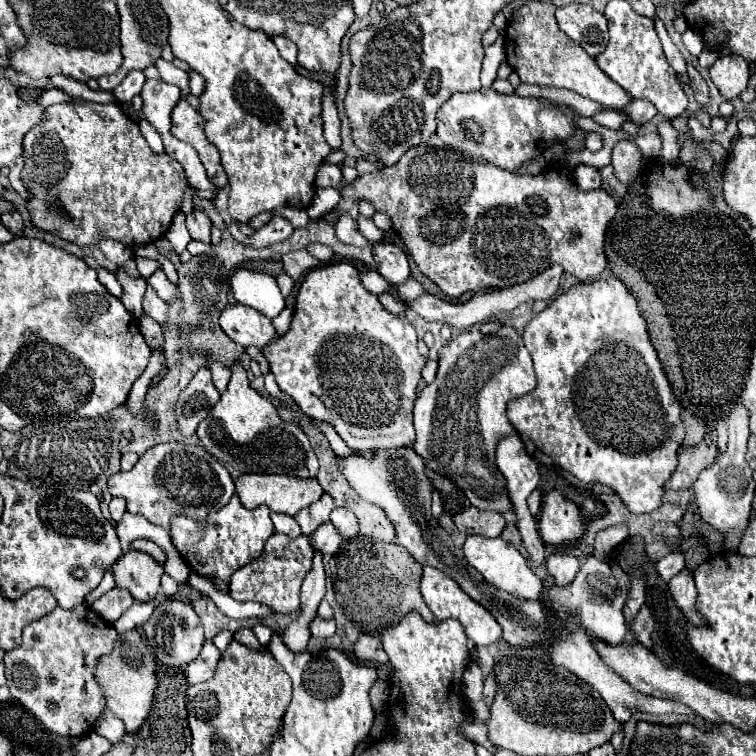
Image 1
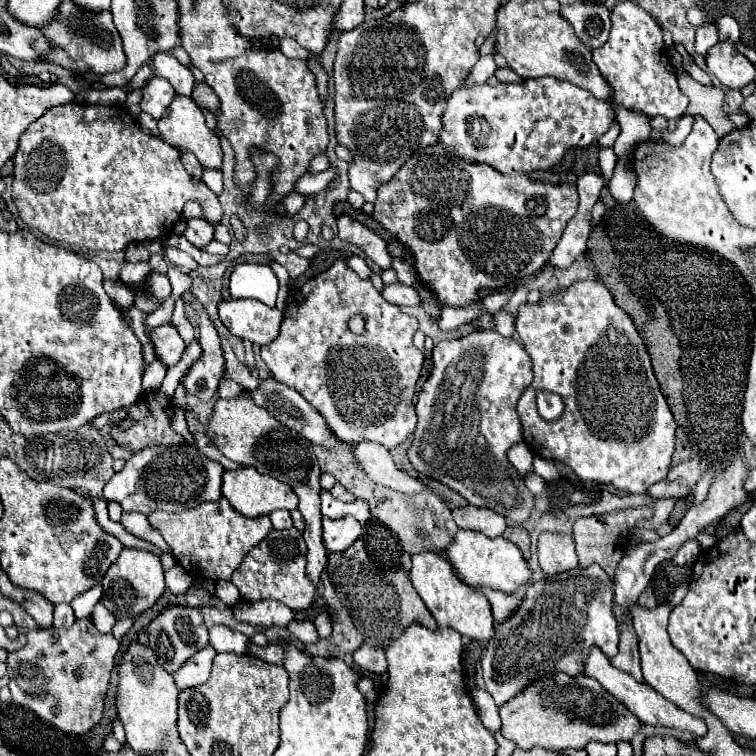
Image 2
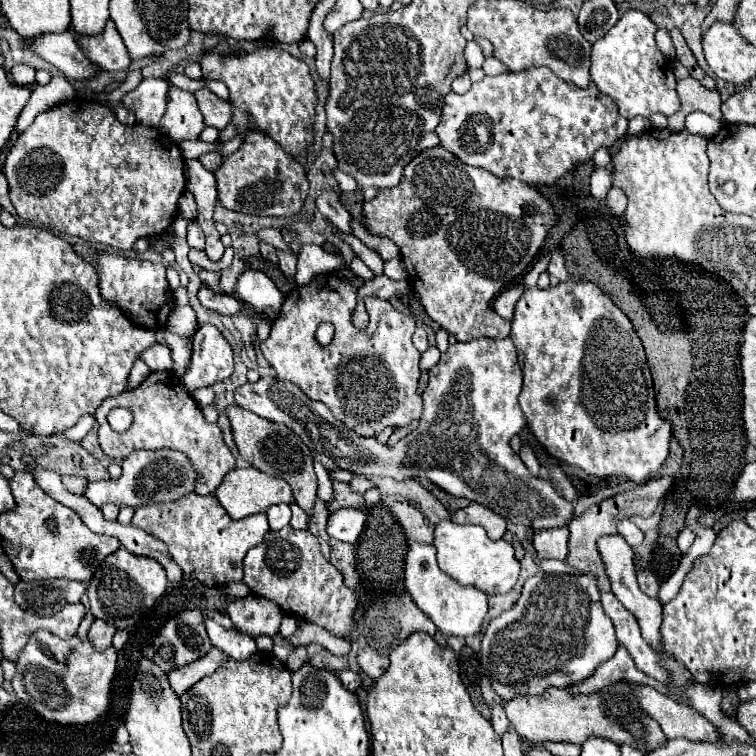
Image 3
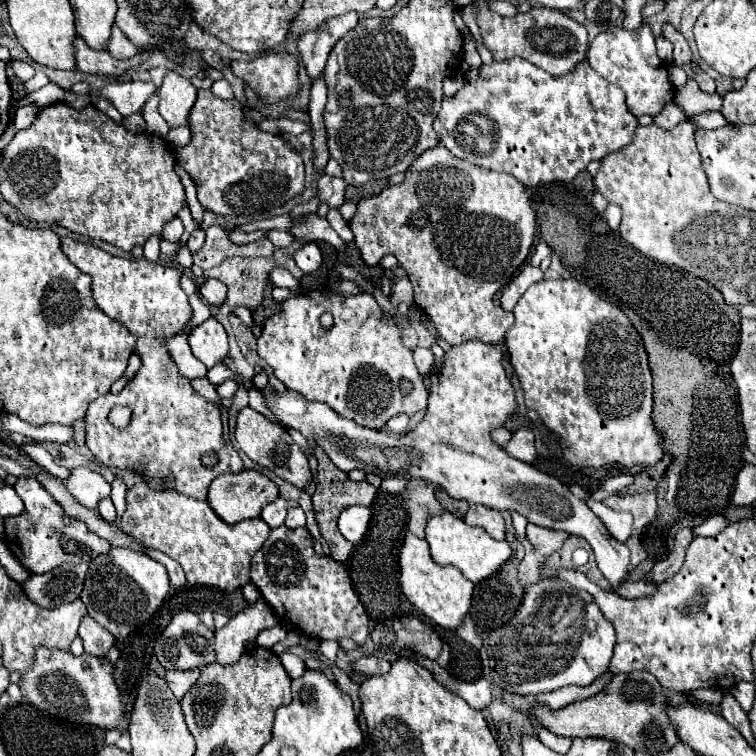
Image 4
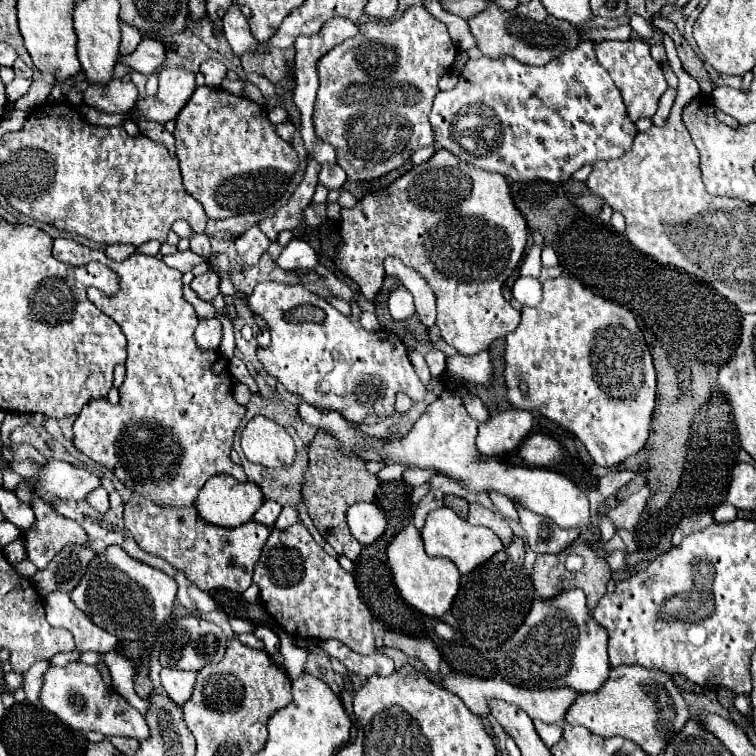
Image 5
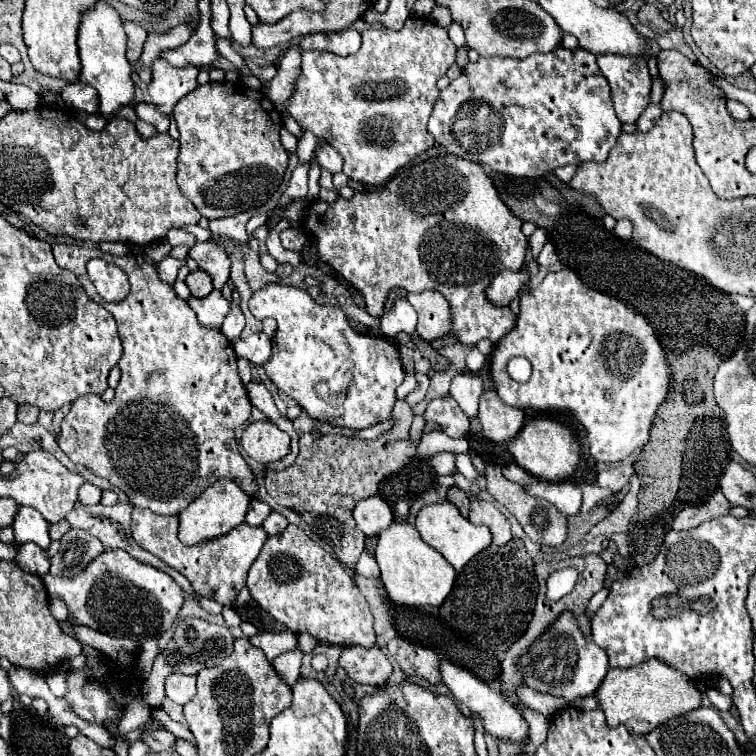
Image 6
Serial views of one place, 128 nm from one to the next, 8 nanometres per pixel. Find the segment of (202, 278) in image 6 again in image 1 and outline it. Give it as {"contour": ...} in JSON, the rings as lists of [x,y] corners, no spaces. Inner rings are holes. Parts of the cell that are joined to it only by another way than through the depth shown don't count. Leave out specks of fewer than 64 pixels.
{"contour":[[[228,304],[228,310],[222,310],[220,316],[222,330],[242,346],[262,348],[272,338],[276,338],[276,328],[270,318],[246,304]]]}

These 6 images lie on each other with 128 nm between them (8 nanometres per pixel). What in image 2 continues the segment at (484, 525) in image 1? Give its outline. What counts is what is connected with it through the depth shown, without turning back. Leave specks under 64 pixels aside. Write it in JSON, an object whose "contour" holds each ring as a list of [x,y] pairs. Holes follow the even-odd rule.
{"contour":[[[464,506],[452,510],[454,522],[458,528],[468,528],[468,530],[480,530],[488,538],[496,538],[506,530],[506,520],[504,516],[488,510],[488,508],[476,508],[476,506]]]}

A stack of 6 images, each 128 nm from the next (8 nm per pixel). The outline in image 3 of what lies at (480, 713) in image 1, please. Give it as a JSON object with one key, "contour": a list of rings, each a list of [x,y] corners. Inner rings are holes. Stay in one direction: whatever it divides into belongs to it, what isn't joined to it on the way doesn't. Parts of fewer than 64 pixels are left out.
{"contour":[[[502,706],[492,708],[492,720],[490,720],[490,722],[492,722],[492,726],[494,726],[494,730],[496,730],[498,736],[502,736],[502,734],[508,730],[508,726],[510,726],[510,722],[508,722],[506,712],[504,712]]]}

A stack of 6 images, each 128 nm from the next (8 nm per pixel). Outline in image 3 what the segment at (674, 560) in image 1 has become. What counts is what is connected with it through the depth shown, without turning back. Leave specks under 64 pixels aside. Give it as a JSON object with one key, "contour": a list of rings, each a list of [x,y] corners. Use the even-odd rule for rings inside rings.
{"contour":[[[684,528],[684,530],[680,532],[680,536],[678,536],[678,548],[680,548],[682,554],[692,546],[694,538],[696,538],[696,532],[694,532],[692,528]]]}

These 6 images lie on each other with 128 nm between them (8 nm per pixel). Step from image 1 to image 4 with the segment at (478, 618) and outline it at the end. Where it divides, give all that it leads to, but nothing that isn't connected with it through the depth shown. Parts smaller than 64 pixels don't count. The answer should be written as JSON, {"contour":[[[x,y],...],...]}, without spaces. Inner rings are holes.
{"contour":[[[410,531],[404,536],[398,566],[400,566],[400,588],[404,596],[410,600],[410,604],[438,626],[446,630],[456,630],[468,616],[474,584],[468,578],[464,578],[464,574],[454,566],[436,564],[430,556],[428,542],[424,538],[414,536]]]}

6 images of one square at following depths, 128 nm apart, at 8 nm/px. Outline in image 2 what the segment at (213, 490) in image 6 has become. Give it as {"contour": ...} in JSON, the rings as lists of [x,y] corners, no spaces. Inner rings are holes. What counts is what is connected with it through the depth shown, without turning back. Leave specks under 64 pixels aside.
{"contour":[[[172,408],[170,423],[172,428],[182,435],[187,443],[195,443],[192,434],[188,431],[185,414],[181,408]],[[238,468],[238,470],[226,470],[222,476],[222,496],[232,504],[234,510],[238,510],[242,516],[262,516],[262,514],[270,514],[278,508],[284,510],[294,510],[298,506],[298,498],[294,494],[294,490],[272,478],[272,476],[264,476],[260,472],[256,472],[256,468]]]}

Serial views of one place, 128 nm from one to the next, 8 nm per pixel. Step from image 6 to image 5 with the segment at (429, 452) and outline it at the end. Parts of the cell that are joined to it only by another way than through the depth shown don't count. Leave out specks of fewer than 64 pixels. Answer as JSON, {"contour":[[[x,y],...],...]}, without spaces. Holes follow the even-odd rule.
{"contour":[[[393,464],[384,467],[377,473],[377,476],[381,482],[400,481],[403,473],[408,469],[407,466],[402,464]]]}

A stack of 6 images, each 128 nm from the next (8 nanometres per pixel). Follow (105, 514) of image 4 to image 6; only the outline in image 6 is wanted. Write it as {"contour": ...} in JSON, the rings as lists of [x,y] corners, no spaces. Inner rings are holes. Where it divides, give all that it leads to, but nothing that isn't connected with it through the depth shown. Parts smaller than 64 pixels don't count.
{"contour":[[[84,482],[78,488],[78,502],[82,504],[98,504],[100,502],[100,490],[88,482]]]}

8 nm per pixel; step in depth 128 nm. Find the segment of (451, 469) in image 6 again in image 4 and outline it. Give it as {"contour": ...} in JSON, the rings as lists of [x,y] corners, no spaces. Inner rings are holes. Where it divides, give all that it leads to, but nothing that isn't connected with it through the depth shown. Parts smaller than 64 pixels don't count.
{"contour":[[[390,476],[390,478],[384,478],[382,480],[382,486],[380,490],[388,492],[388,494],[398,494],[406,488],[406,484],[410,482],[410,478],[404,478],[404,476]]]}

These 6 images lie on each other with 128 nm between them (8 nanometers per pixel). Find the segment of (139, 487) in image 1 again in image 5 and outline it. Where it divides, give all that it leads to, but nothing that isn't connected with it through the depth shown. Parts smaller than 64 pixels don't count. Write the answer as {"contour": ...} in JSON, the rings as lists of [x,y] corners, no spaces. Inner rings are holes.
{"contour":[[[46,460],[40,466],[40,472],[36,478],[22,480],[14,494],[24,502],[32,504],[32,498],[38,496],[46,504],[54,506],[56,500],[68,502],[68,500],[86,500],[86,496],[100,486],[100,478],[76,468],[68,462],[60,460]]]}

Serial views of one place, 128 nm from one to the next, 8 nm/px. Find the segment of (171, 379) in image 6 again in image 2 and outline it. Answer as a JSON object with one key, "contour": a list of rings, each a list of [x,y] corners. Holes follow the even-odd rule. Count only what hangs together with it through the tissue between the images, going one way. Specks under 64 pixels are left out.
{"contour":[[[124,262],[118,272],[118,280],[132,290],[146,290],[146,280],[150,272],[152,270],[148,262]],[[160,390],[156,392],[144,392],[144,396],[126,408],[126,418],[132,418],[134,424],[126,430],[120,428],[120,422],[112,422],[110,424],[110,436],[112,440],[126,448],[126,450],[132,450],[132,452],[138,452],[146,446],[182,446],[184,444],[184,438],[170,426],[170,412],[172,412],[174,404],[168,396],[164,396]]]}

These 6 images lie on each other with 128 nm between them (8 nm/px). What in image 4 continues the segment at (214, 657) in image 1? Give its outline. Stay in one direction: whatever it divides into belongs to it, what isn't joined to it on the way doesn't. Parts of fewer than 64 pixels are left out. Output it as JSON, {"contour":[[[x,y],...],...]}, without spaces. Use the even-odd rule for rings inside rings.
{"contour":[[[258,600],[256,604],[248,606],[244,612],[230,618],[228,624],[216,632],[216,658],[220,664],[234,664],[248,640],[254,640],[260,630],[272,628],[278,624],[272,608]],[[166,670],[166,684],[168,688],[174,692],[176,700],[182,700],[182,696],[190,690],[190,686],[198,680],[200,676],[200,670],[192,670],[192,672],[172,672],[172,670]]]}

